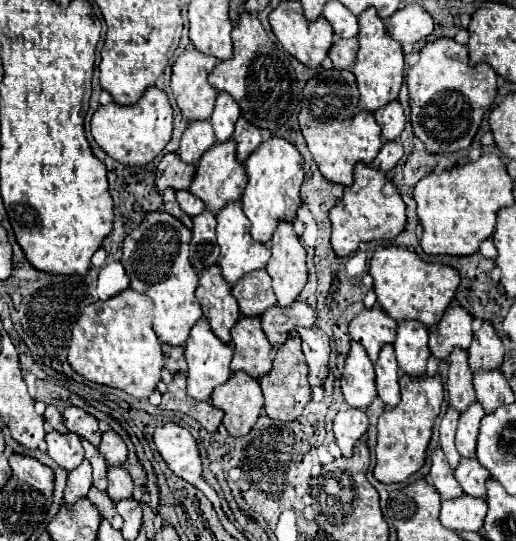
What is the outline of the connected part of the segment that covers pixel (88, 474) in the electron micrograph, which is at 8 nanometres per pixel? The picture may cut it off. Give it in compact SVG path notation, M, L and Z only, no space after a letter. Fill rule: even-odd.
M84 458L78 468L68 472L66 490L64 490L64 502L68 506L72 506L78 498L84 498L88 494L88 490L90 490L90 484L92 484L92 468L90 468L88 460Z

